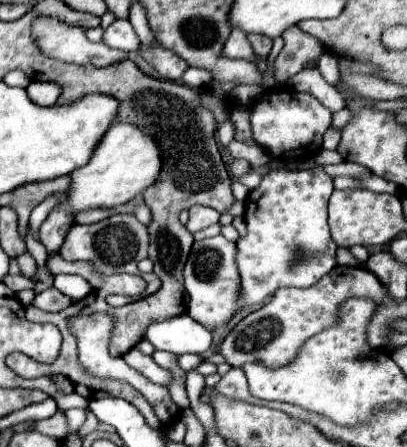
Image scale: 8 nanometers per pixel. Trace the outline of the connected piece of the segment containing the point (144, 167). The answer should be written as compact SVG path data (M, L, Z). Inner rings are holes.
M114 124L98 144L90 162L82 168L76 168L70 174L72 188L68 190L68 200L62 206L54 208L54 212L40 226L38 238L46 246L48 256L58 254L68 228L74 224L72 216L76 212L86 208L118 206L130 202L134 200L134 196L142 194L150 184L154 184L158 180L158 174L160 174L160 144L156 144L156 140L148 136L148 132L136 128L134 124Z

